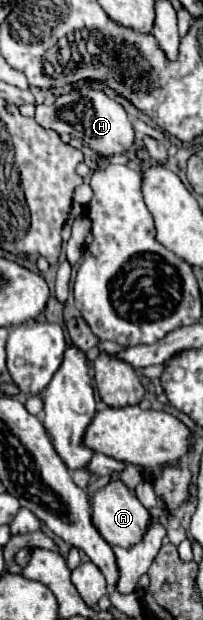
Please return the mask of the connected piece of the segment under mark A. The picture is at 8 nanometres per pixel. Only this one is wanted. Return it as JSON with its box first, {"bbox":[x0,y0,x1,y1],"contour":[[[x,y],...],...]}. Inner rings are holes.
{"bbox":[91,481,153,547],"contour":[[[121,481],[109,483],[103,489],[99,489],[91,497],[91,509],[93,509],[93,523],[99,529],[99,533],[103,535],[103,539],[109,545],[119,545],[119,547],[133,547],[133,545],[141,543],[143,535],[147,533],[151,519],[153,519],[151,513],[135,497],[135,491],[127,489]]]}

